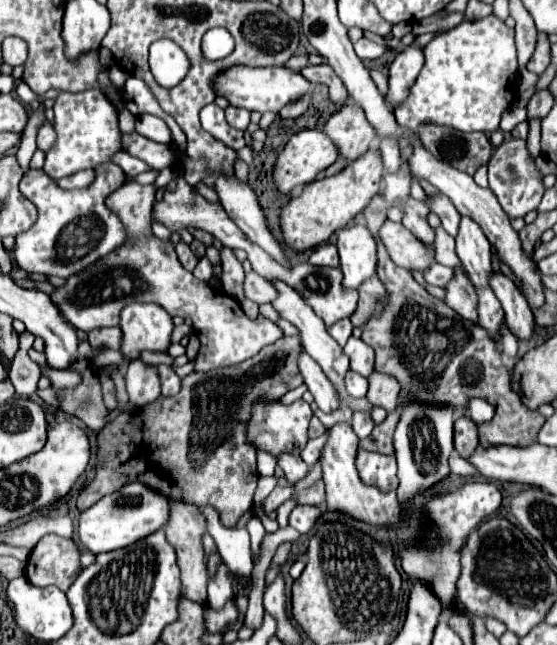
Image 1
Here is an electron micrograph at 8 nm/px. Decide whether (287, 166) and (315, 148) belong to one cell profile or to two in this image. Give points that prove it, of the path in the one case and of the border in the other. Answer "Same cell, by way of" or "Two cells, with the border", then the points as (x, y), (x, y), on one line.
Same cell, by way of (302, 155)

